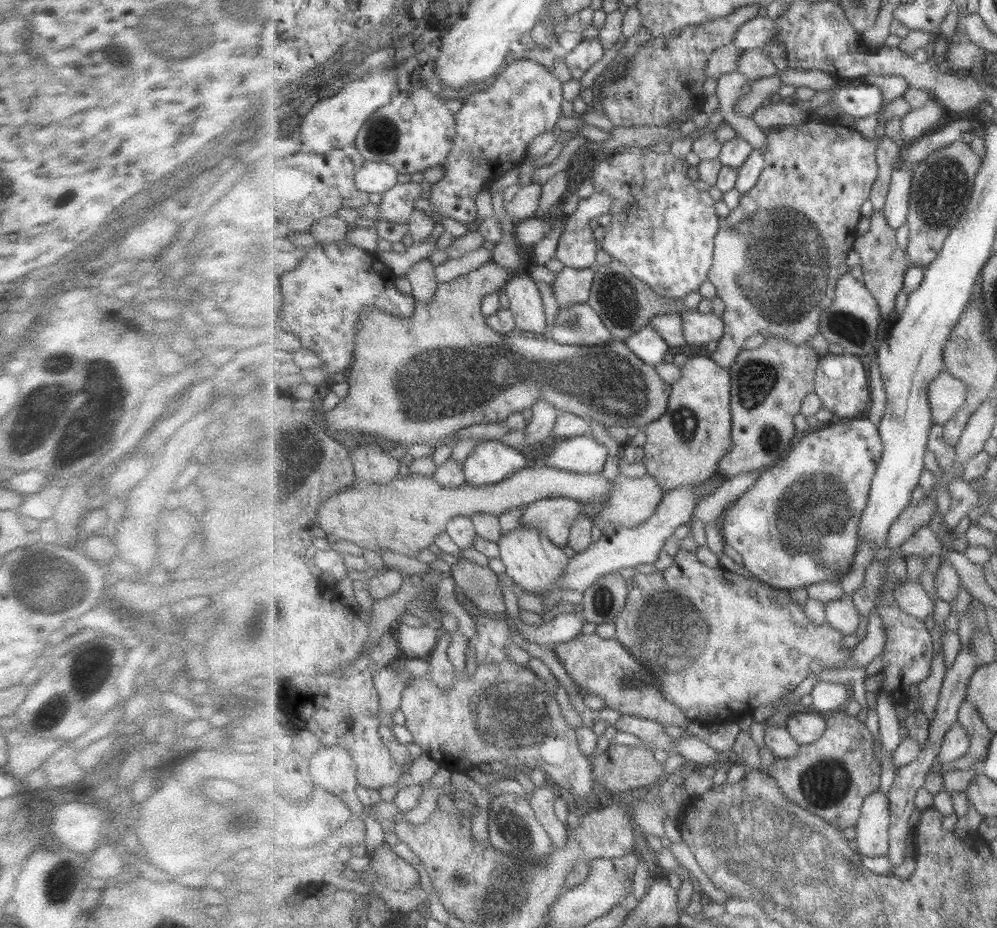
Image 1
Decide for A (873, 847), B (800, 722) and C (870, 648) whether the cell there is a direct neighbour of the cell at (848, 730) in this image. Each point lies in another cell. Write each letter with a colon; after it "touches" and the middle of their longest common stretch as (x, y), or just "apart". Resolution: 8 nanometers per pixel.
A: touches (863, 805)
B: touches (822, 733)
C: apart

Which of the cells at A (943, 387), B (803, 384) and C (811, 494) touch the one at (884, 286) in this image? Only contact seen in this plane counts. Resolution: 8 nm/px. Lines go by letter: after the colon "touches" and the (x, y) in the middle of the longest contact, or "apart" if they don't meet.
A: apart
B: apart
C: apart

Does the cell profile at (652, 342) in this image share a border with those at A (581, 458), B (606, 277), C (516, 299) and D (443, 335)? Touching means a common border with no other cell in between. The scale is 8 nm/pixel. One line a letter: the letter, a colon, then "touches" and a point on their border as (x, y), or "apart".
A: apart
B: touches (636, 332)
C: apart
D: touches (638, 357)

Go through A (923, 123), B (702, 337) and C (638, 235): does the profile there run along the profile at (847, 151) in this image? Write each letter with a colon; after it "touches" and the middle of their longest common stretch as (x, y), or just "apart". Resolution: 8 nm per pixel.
A: apart
B: touches (724, 330)
C: touches (714, 241)

